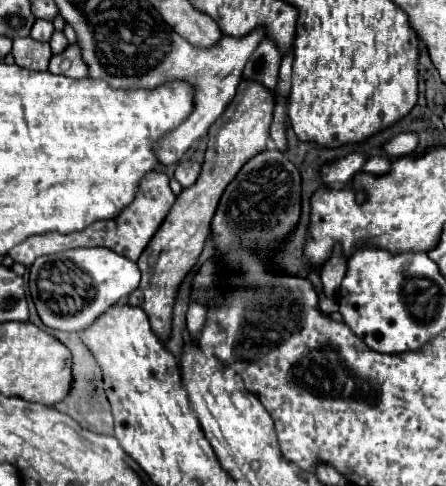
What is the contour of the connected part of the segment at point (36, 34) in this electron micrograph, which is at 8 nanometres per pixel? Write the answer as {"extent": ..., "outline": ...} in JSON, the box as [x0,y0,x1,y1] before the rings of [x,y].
{"extent":[30,20,54,42],"outline":[[[36,20],[34,22],[34,26],[32,26],[32,32],[30,32],[30,36],[34,38],[34,40],[40,40],[40,42],[48,42],[50,40],[50,36],[52,36],[52,32],[54,32],[54,26],[52,26],[52,22],[46,22],[46,20]]]}

